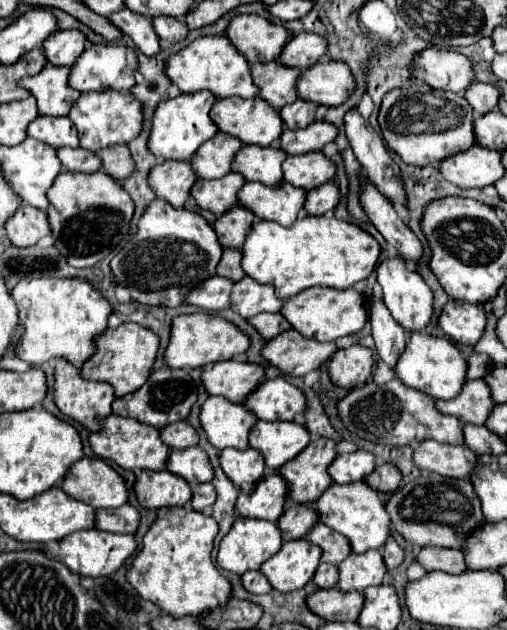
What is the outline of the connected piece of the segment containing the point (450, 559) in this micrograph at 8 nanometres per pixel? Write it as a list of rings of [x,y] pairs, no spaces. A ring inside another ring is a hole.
[[[424,547],[418,553],[418,563],[426,571],[446,571],[446,573],[462,573],[466,571],[466,559],[460,549],[434,549]]]

